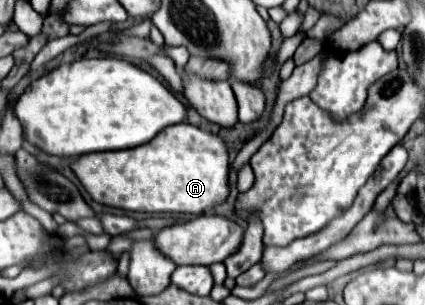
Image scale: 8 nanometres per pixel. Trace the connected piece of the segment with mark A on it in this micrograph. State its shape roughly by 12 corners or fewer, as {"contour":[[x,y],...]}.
{"contour":[[190,123],[82,155],[94,201],[202,215],[226,203],[224,139]]}

